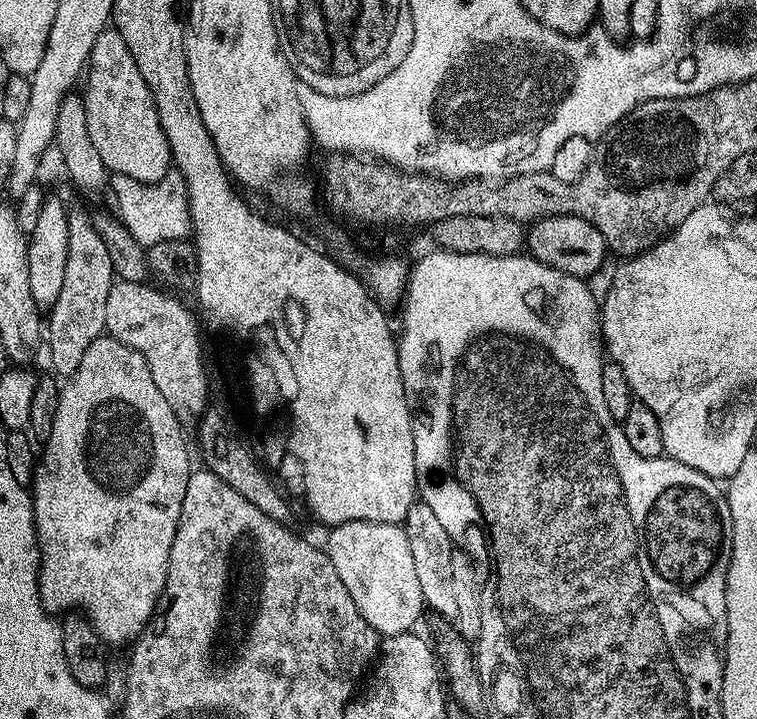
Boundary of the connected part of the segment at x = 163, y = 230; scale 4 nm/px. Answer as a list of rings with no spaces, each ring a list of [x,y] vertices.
[[[175,170],[169,171],[157,184],[143,184],[126,174],[115,174],[110,180],[110,196],[116,199],[118,218],[139,244],[151,246],[158,242],[183,240],[192,232],[188,187]]]

